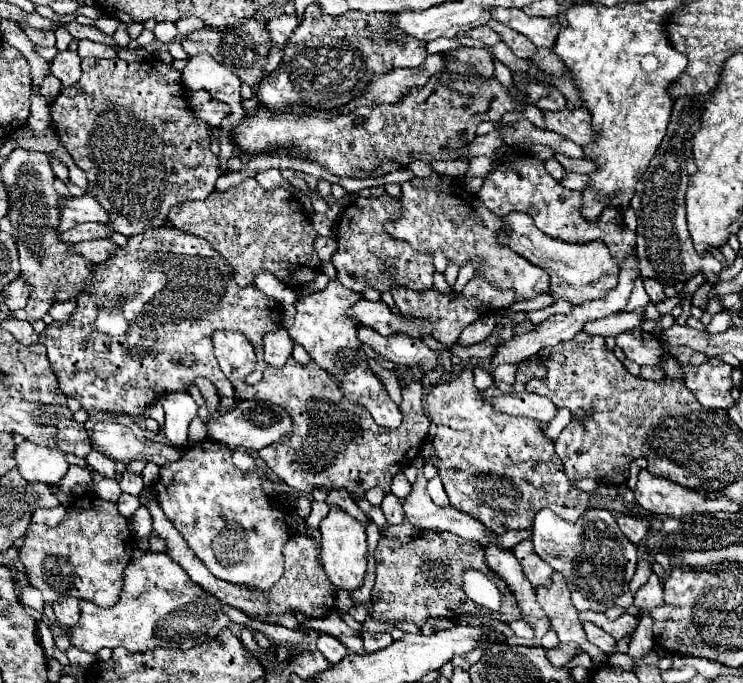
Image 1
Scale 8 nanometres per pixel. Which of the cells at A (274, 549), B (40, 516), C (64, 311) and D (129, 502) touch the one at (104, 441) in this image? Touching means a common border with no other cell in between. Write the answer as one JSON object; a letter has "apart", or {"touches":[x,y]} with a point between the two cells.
{"A":{"touches":[173,461]},"B":"apart","C":"apart","D":"apart"}

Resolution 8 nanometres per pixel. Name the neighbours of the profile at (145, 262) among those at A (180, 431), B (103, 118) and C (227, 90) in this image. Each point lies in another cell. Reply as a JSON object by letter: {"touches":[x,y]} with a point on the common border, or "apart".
{"A":{"touches":[172,391]},"B":{"touches":[148,230]},"C":"apart"}

